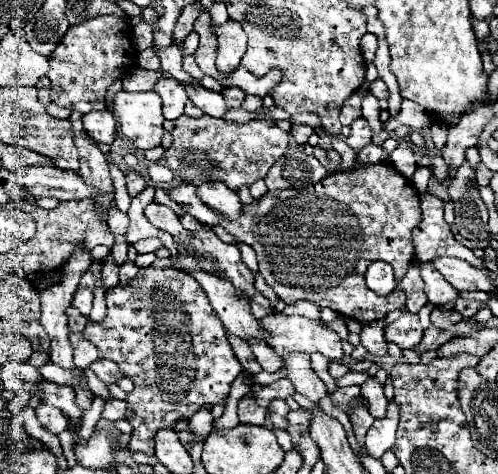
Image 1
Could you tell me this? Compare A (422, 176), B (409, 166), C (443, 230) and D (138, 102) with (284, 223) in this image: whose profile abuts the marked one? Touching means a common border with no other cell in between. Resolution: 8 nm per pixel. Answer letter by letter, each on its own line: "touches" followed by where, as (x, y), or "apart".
A: touches (415, 187)
B: touches (399, 172)
C: touches (416, 227)
D: apart

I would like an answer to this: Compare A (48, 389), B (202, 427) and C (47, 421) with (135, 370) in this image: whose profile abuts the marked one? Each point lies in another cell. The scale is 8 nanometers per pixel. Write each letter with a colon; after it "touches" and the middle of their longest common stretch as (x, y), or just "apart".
A: apart
B: touches (199, 409)
C: apart

